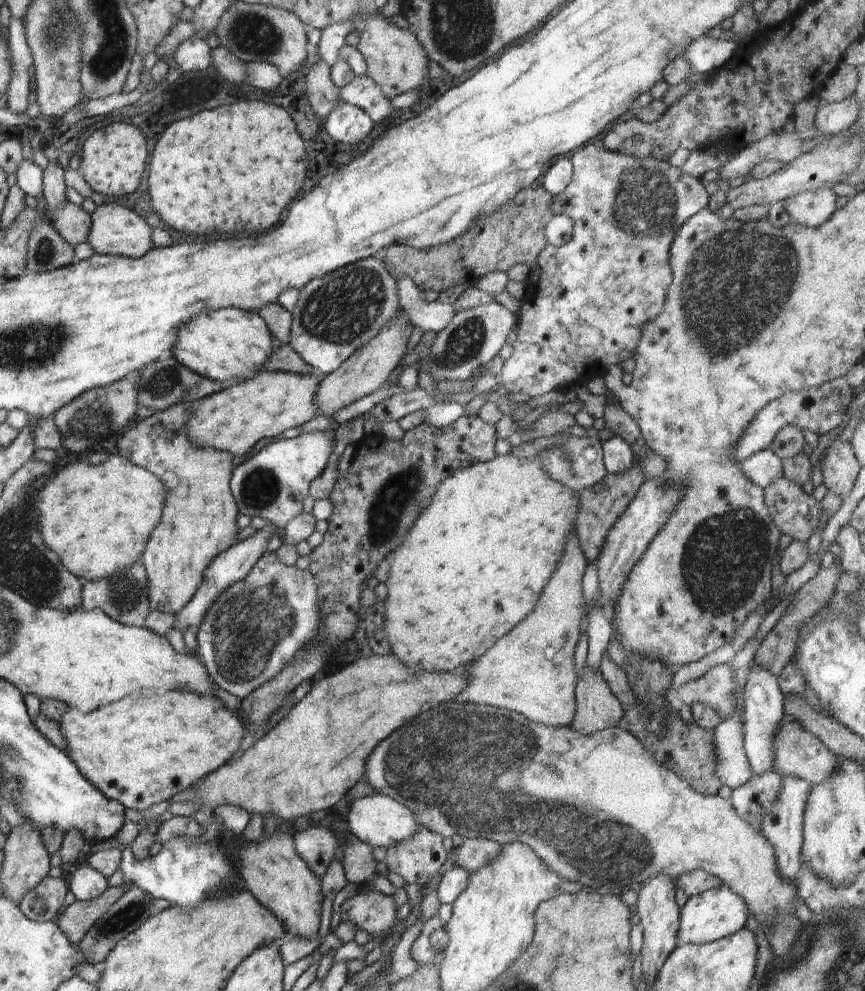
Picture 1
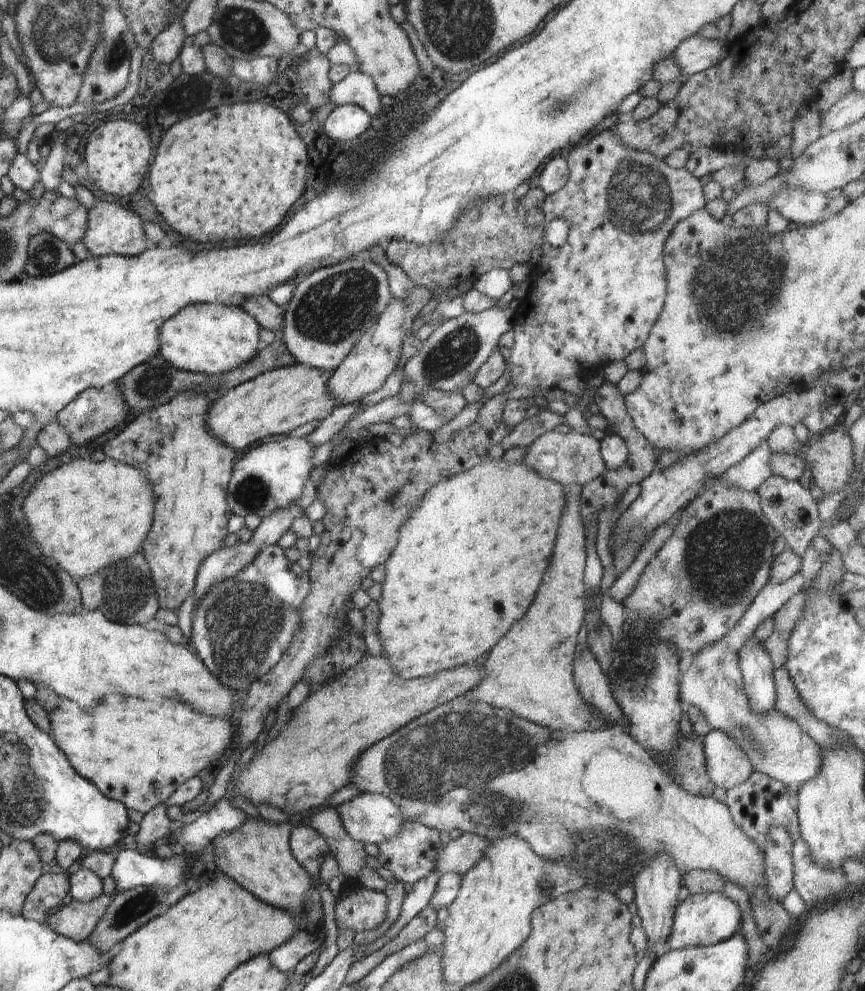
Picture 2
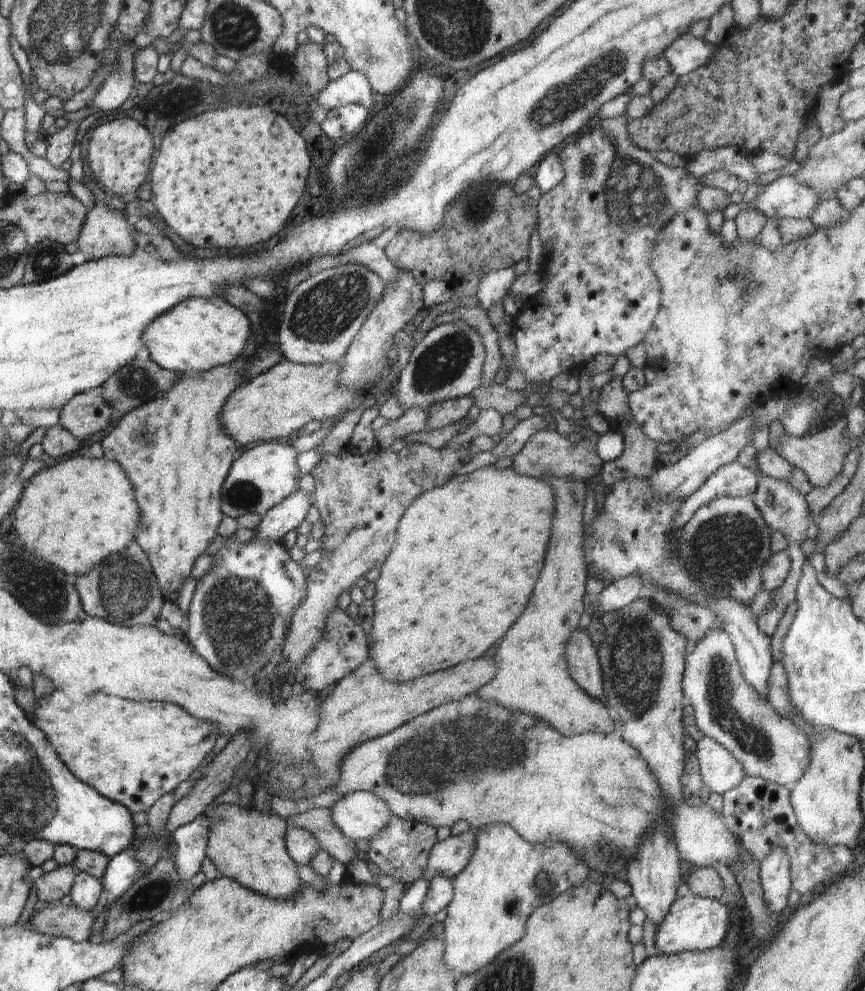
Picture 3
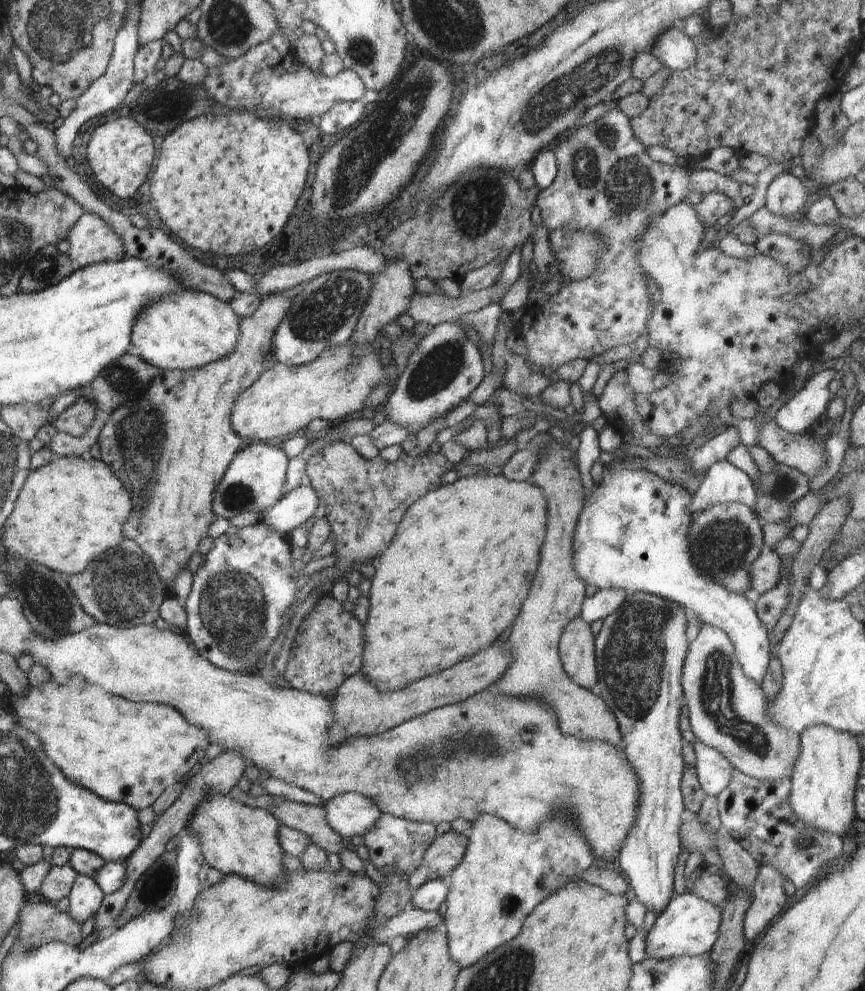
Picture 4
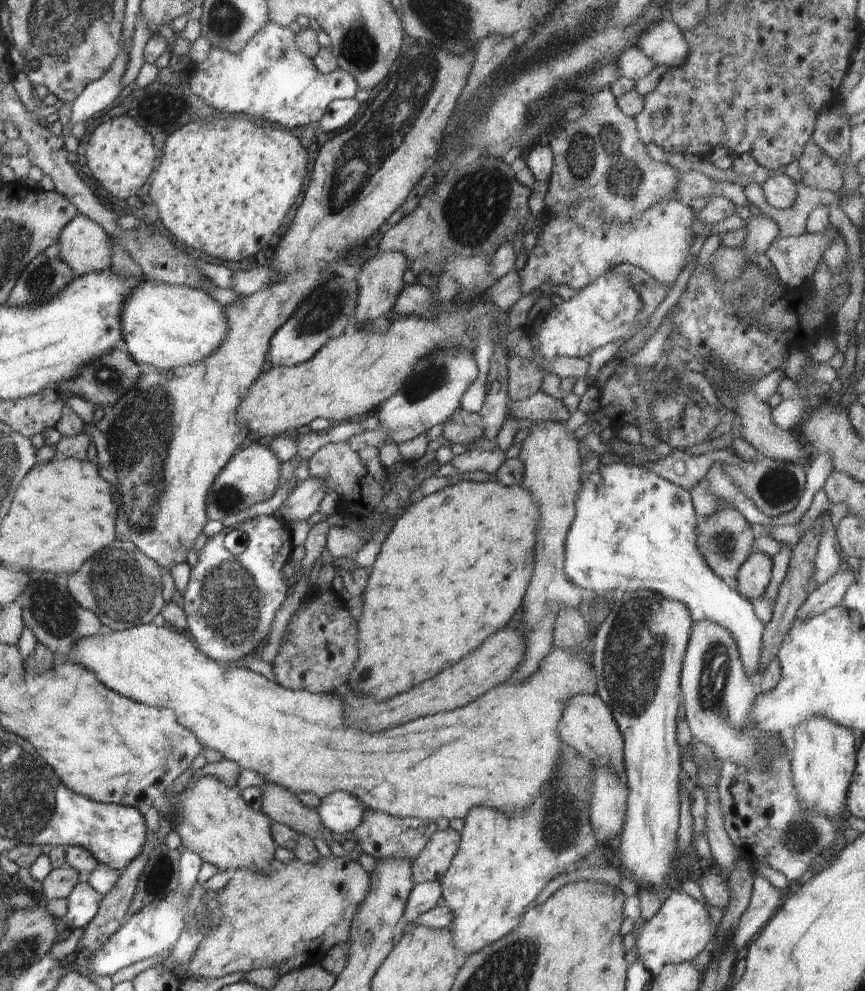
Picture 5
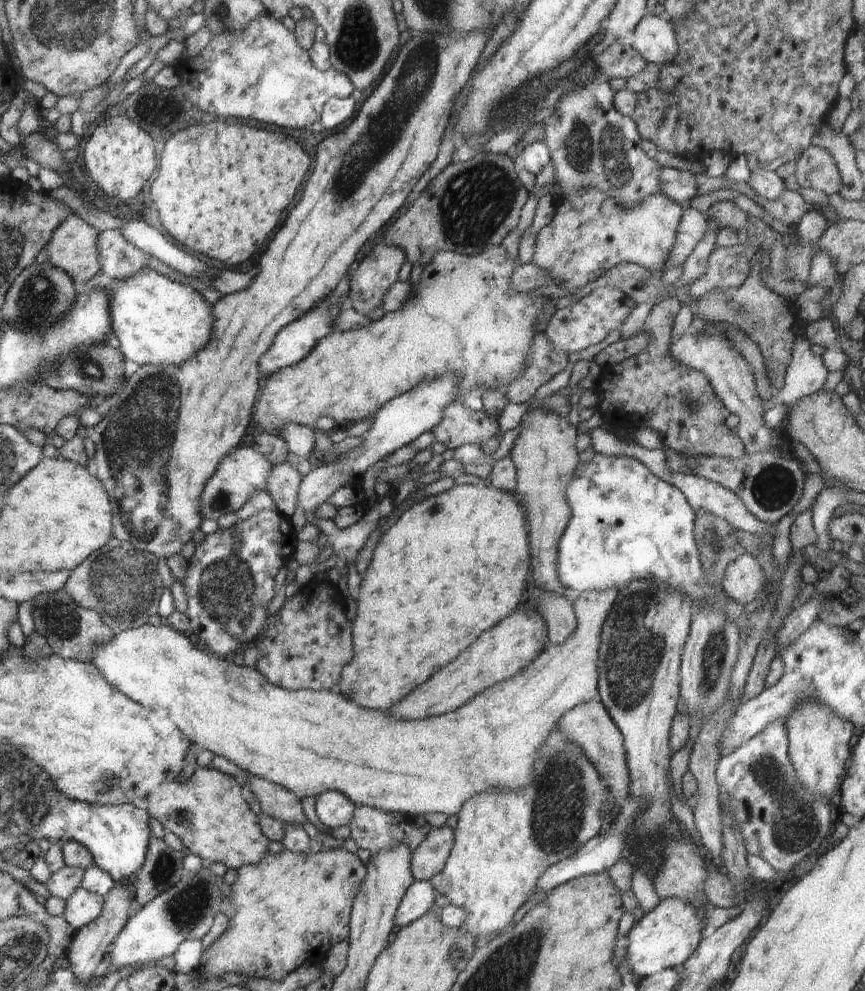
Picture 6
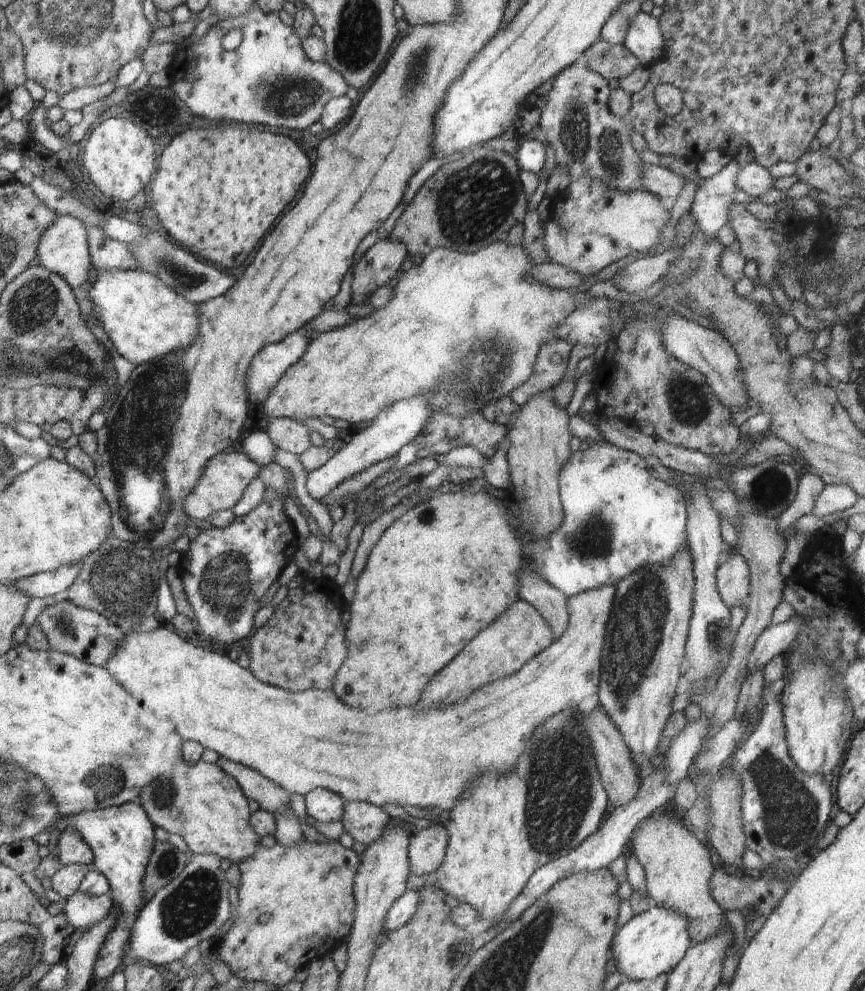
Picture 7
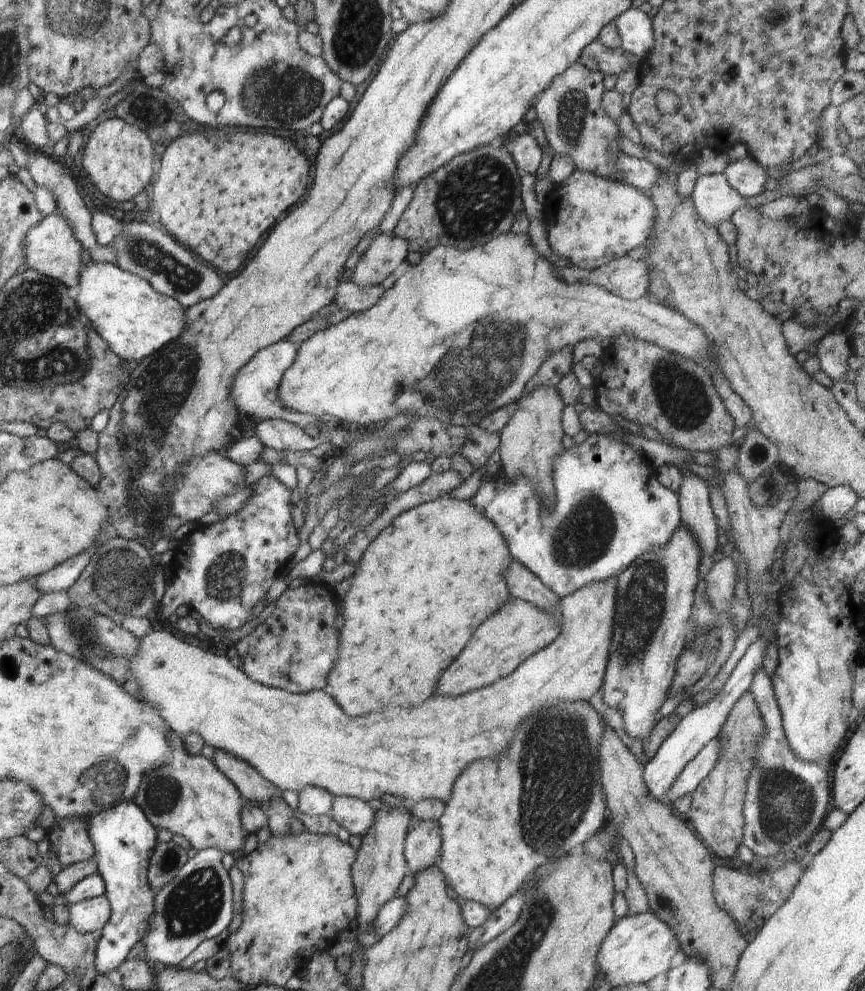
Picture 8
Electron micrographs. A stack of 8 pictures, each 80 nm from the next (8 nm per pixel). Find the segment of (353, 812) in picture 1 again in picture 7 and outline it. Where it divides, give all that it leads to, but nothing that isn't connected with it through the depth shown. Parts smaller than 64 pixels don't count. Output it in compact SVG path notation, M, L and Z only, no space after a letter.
M315 788L304 795L304 800L310 820L329 822L341 819L344 800L333 791Z

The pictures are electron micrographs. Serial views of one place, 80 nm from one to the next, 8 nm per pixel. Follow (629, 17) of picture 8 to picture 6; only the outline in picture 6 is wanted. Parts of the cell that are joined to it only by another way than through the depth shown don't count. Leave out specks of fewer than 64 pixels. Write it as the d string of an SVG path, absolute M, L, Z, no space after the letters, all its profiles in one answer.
M644 15L640 19L631 45L647 63L658 65L671 63L678 50L673 24L656 15Z

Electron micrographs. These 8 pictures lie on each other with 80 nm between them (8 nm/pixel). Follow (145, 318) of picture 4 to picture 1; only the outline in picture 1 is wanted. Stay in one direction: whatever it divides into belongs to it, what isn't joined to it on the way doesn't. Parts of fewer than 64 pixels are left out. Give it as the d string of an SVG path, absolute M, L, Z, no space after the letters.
M222 308L218 312L208 312L208 314L197 316L197 318L198 320L190 319L189 322L182 323L180 330L176 328L176 332L178 332L176 346L170 352L180 364L186 365L192 372L220 382L221 385L234 384L252 379L254 375L257 376L262 364L269 359L274 350L272 334L258 314L244 312L244 316L242 316L240 308Z

